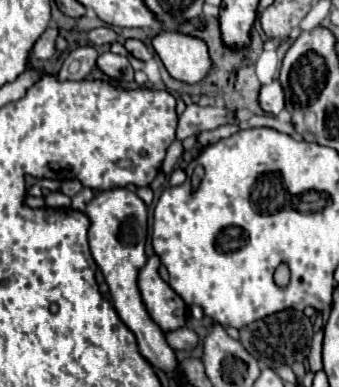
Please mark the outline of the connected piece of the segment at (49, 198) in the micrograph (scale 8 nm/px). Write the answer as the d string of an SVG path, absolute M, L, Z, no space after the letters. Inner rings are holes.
M50 192L48 195L45 196L45 202L46 205L51 208L71 207L71 199L61 192Z

